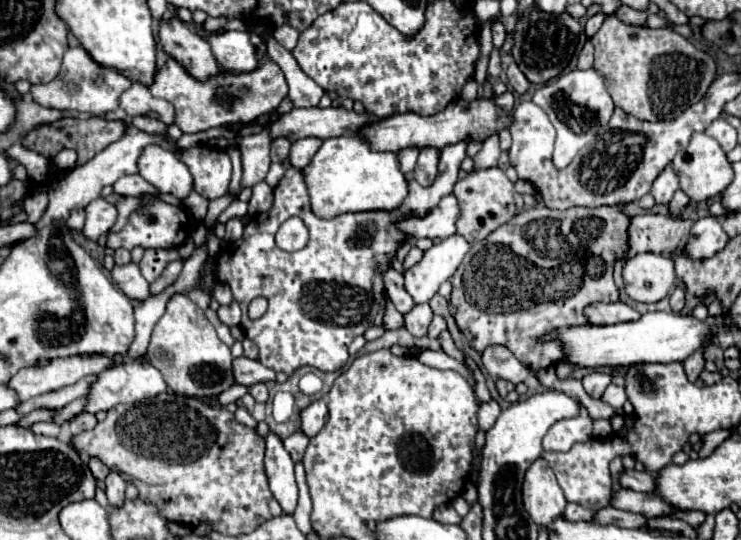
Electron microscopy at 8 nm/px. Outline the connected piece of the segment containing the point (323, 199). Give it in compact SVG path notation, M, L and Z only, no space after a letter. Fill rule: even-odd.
M343 134L329 138L301 170L309 192L311 210L319 218L335 218L345 212L365 210L395 210L407 198L407 178L399 170L393 152L373 152L365 138Z

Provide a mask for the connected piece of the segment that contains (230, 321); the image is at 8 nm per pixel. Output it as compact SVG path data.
M231 302L229 306L221 306L217 310L217 316L223 324L227 326L237 326L241 322L241 310L239 310L239 304L237 302Z

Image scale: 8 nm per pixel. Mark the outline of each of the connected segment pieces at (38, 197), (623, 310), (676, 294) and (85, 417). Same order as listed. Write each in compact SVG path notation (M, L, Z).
M31 192L27 198L25 198L25 212L27 212L27 222L39 222L41 216L45 214L47 210L47 204L49 204L49 198L47 198L47 192Z
M623 302L615 304L595 304L587 308L587 318L595 326L607 326L607 324L619 324L619 322L631 322L639 318L639 312Z
M677 286L671 294L671 308L673 308L673 312L681 312L683 306L685 306L685 290L683 290L683 286Z
M83 412L83 414L79 414L79 416L77 416L77 418L71 422L69 430L71 430L71 434L79 434L79 432L83 432L83 430L91 430L95 424L97 424L95 414Z

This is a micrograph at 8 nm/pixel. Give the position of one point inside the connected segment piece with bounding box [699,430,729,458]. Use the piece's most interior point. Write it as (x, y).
(711, 441)

